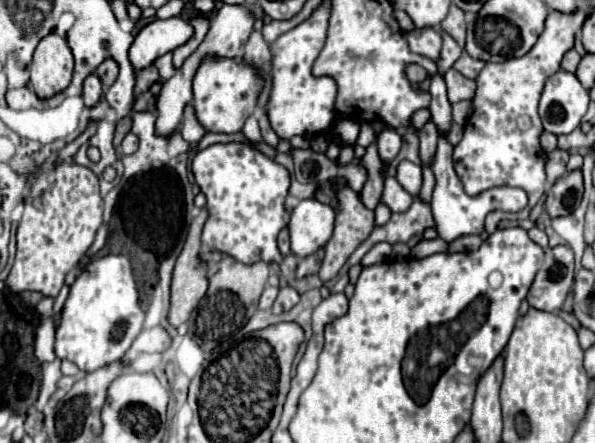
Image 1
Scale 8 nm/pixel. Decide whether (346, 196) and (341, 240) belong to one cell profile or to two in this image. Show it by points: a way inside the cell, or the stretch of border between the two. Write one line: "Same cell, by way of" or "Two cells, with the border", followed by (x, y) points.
Same cell, by way of (350, 218)

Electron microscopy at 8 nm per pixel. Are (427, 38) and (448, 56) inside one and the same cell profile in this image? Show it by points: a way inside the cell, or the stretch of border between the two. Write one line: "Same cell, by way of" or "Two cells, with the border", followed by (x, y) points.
Two cells, with the border (436, 62), (440, 58), (441, 48), (443, 45), (443, 39), (438, 28)

